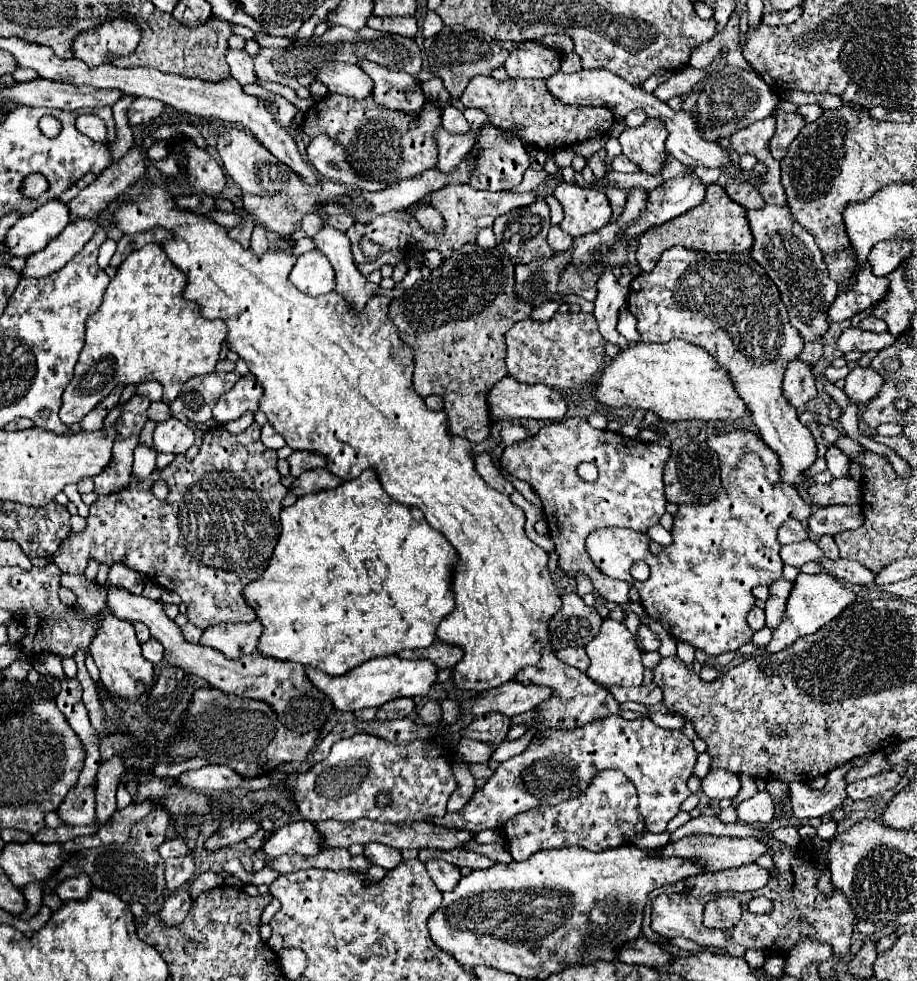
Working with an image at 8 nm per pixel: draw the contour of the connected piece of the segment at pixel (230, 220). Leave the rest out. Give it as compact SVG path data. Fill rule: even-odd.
M214 211L208 217L212 217L212 221L216 221L218 225L222 225L224 229L230 229L238 223L238 215L236 213L222 213L222 211Z

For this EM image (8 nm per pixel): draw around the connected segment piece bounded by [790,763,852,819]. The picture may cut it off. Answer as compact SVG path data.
M840 765L838 769L832 769L828 773L828 785L822 791L814 791L808 787L808 783L792 783L792 809L796 819L814 819L822 817L836 807L842 805L846 799L846 781L844 775L852 765Z

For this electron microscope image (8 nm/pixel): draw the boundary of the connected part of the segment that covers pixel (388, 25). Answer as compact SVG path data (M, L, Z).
M372 15L366 23L372 29L386 31L386 33L398 33L404 37L414 39L416 35L416 19L414 17L376 17Z

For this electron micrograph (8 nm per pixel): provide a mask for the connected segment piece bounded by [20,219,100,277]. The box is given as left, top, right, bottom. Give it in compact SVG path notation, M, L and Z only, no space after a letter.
M80 219L80 223L70 223L44 251L26 257L26 265L20 271L22 277L46 277L62 269L82 247L88 243L92 233L100 227L100 219Z

